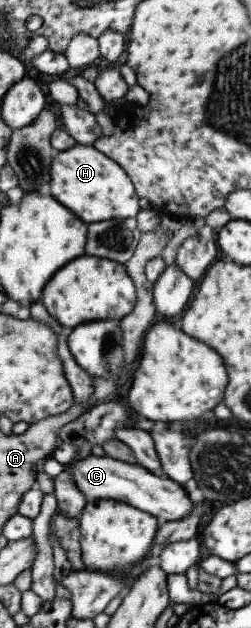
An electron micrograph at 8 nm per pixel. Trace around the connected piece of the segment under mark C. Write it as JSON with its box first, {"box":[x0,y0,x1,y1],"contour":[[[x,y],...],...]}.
{"box":[63,453,193,522],"contour":[[[91,453],[82,459],[63,465],[71,474],[73,482],[85,501],[91,499],[115,499],[132,507],[145,511],[155,518],[167,522],[177,521],[191,513],[193,497],[186,493],[184,486],[168,478],[150,473],[146,468],[137,464],[129,464],[106,455],[93,456]]]}

